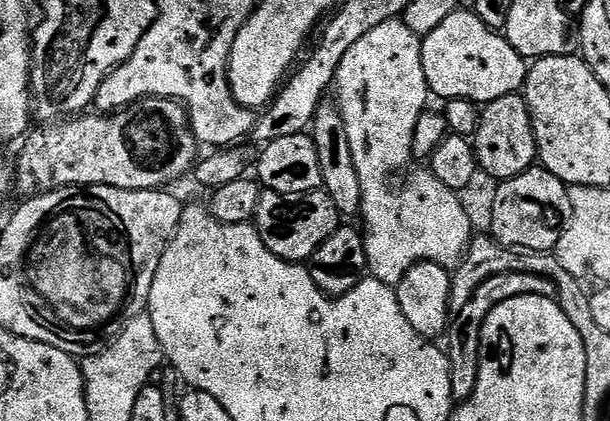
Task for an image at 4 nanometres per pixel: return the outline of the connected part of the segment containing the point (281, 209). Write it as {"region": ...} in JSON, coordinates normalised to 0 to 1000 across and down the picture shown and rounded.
{"region":[[[530,447],[493,461],[457,461],[434,449],[426,454],[416,534],[430,561],[430,580],[436,580],[436,589],[443,589],[443,599],[462,618],[503,625],[515,599],[528,589],[528,577],[539,561],[548,561],[559,532],[561,513],[554,494],[548,494],[548,475],[541,475]]]}

